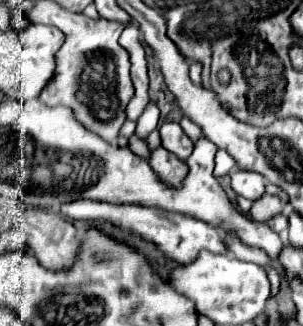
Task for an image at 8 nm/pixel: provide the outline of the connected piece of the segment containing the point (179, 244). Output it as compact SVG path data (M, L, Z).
M75 199L71 203L63 203L61 205L61 213L65 217L71 219L85 219L85 221L109 221L119 229L131 231L141 235L145 241L155 243L169 259L177 261L177 263L191 263L197 259L201 249L207 249L211 253L227 253L225 243L221 241L221 233L217 227L211 227L209 223L183 215L183 213L173 213L173 211L163 211L161 207L139 207L139 203L121 203L121 205L113 205L113 203L103 203L103 201L95 201L95 199Z

